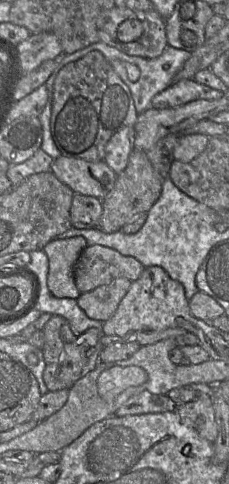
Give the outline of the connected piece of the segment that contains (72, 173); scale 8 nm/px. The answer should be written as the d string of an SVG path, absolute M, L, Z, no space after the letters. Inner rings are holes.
M63 155L53 160L50 172L75 194L100 200L112 190L117 177L104 161L88 162Z

